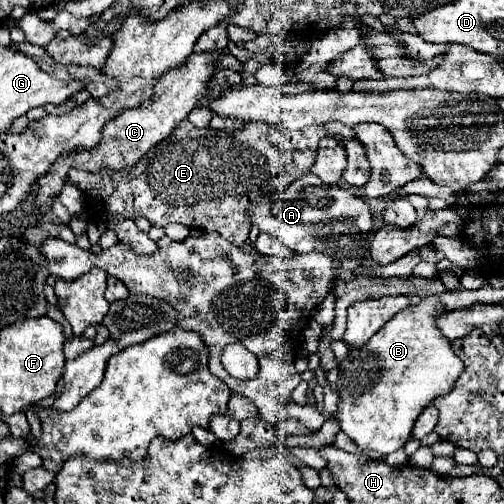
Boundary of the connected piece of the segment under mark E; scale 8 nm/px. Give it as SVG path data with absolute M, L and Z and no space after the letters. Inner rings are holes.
M185 119L175 127L175 141L159 143L137 165L121 171L103 167L97 173L69 169L69 179L79 187L103 193L107 205L85 205L97 223L107 211L131 219L143 215L159 227L181 223L221 233L227 241L243 245L251 231L245 215L247 205L261 195L285 189L303 173L309 173L319 135L327 135L325 125L317 125L315 133L315 125L299 131L281 131L271 125L251 123L241 131L227 133L211 127L199 129Z

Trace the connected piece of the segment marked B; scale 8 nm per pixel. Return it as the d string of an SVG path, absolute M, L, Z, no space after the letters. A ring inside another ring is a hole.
M423 299L419 305L411 305L387 321L387 325L371 339L363 349L349 349L347 357L339 363L337 391L341 395L335 417L341 423L341 431L361 449L375 451L379 455L401 449L411 437L415 417L427 407L433 397L449 393L463 371L463 361L451 351L451 343L435 325L435 315L443 313L445 307L437 299Z

